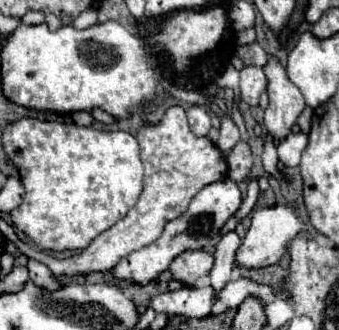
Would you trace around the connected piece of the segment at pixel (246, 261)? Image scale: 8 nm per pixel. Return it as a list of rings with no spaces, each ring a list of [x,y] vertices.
[[[275,206],[275,208],[257,208],[253,212],[253,222],[249,232],[245,234],[243,244],[237,250],[237,264],[245,268],[261,268],[267,264],[275,264],[283,254],[289,242],[303,230],[303,222],[291,206]]]

